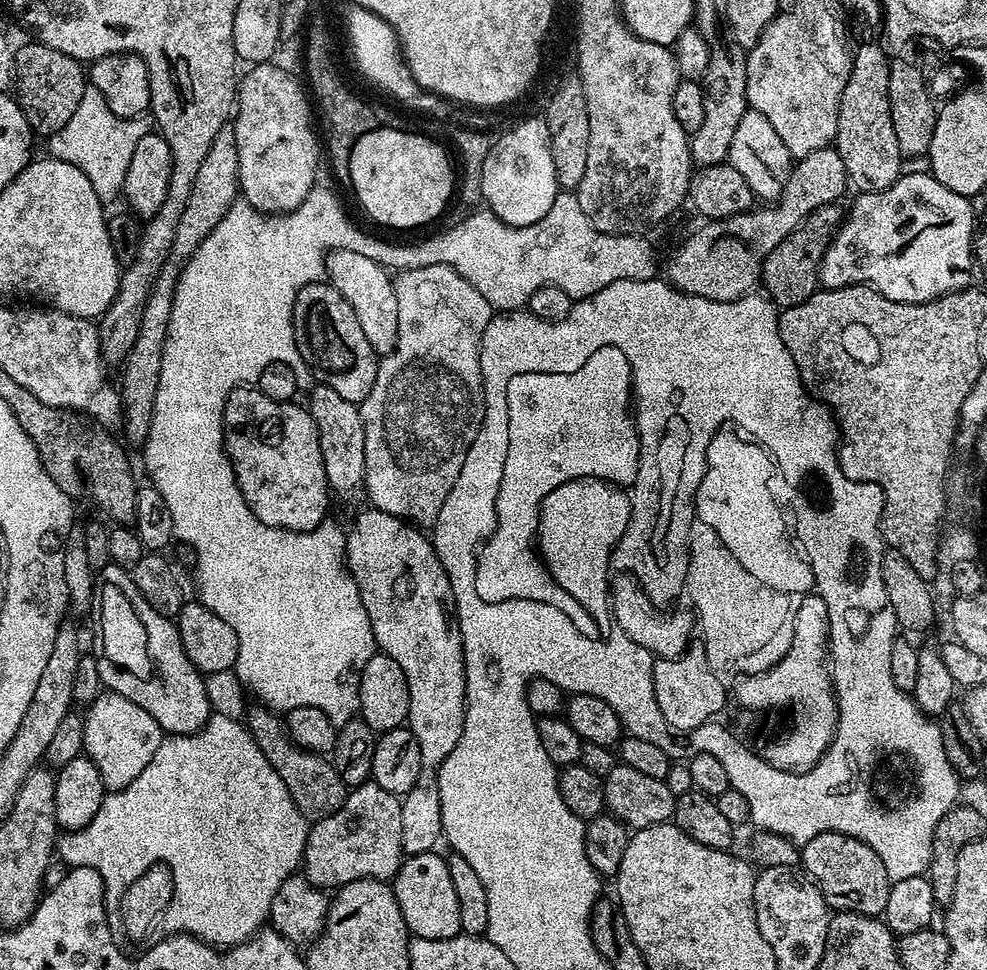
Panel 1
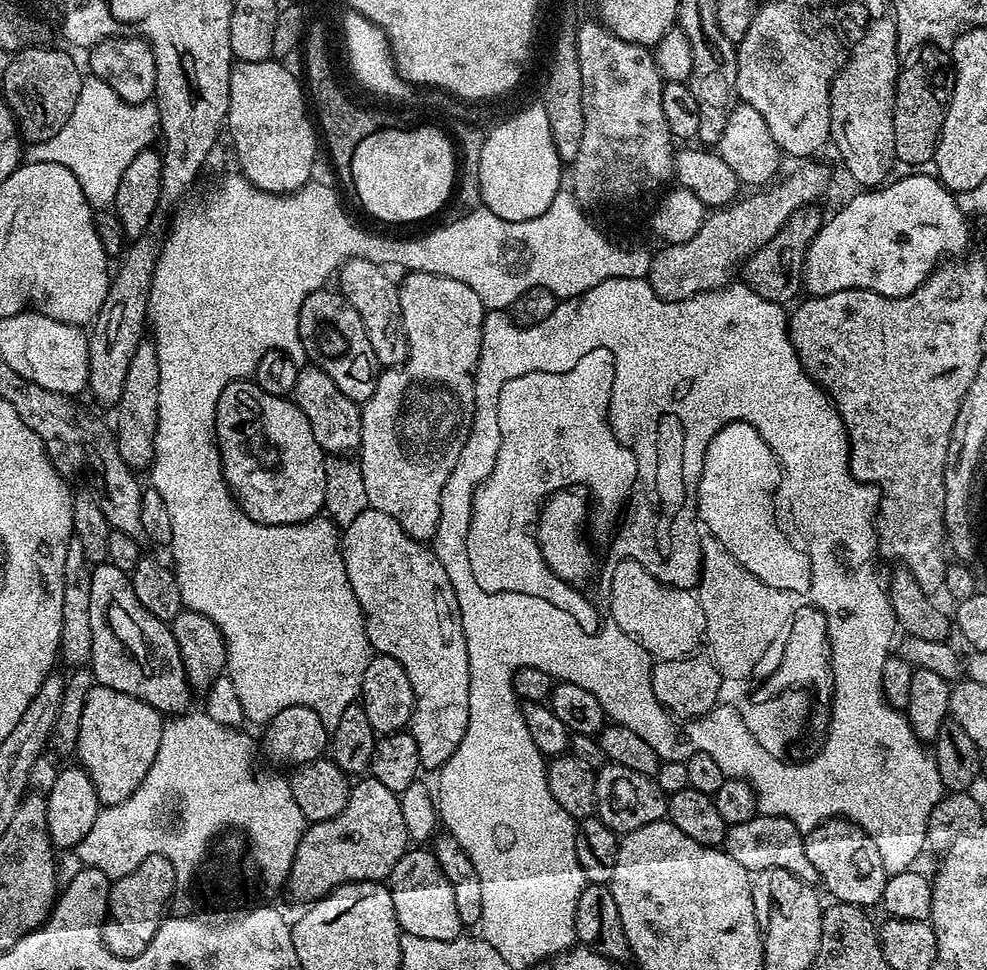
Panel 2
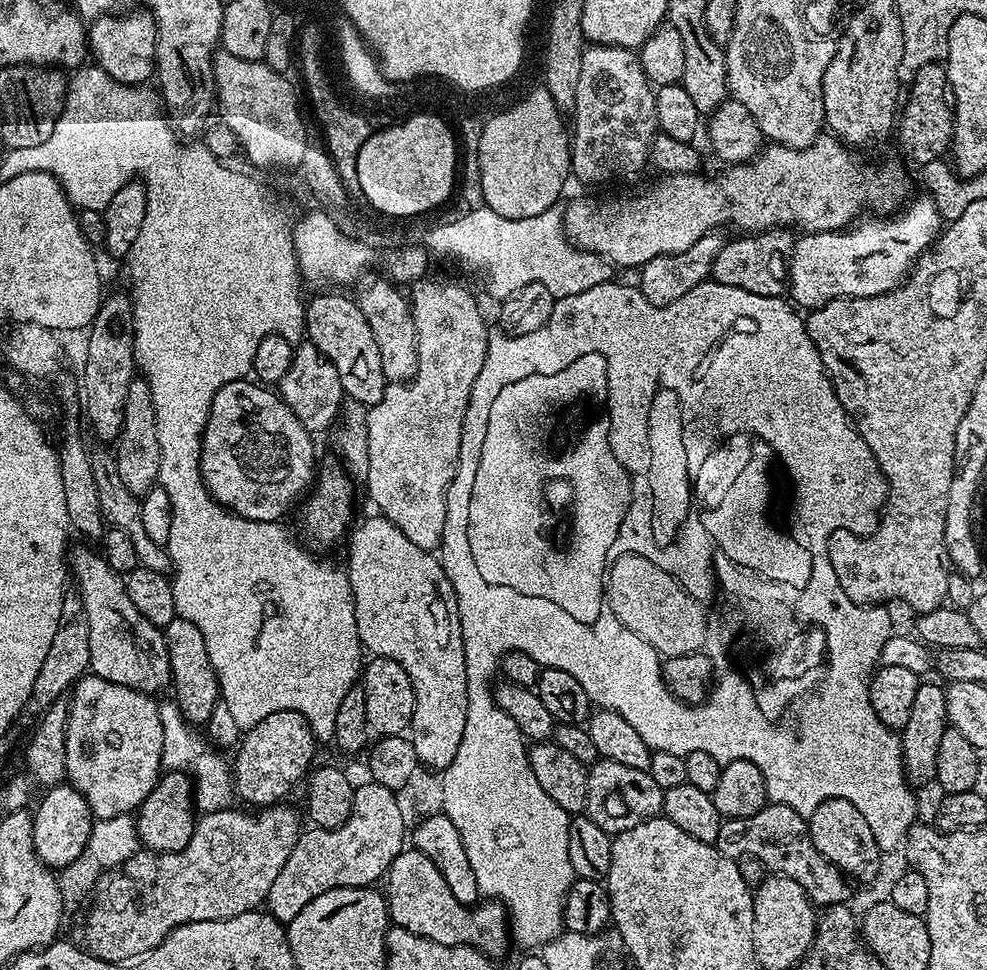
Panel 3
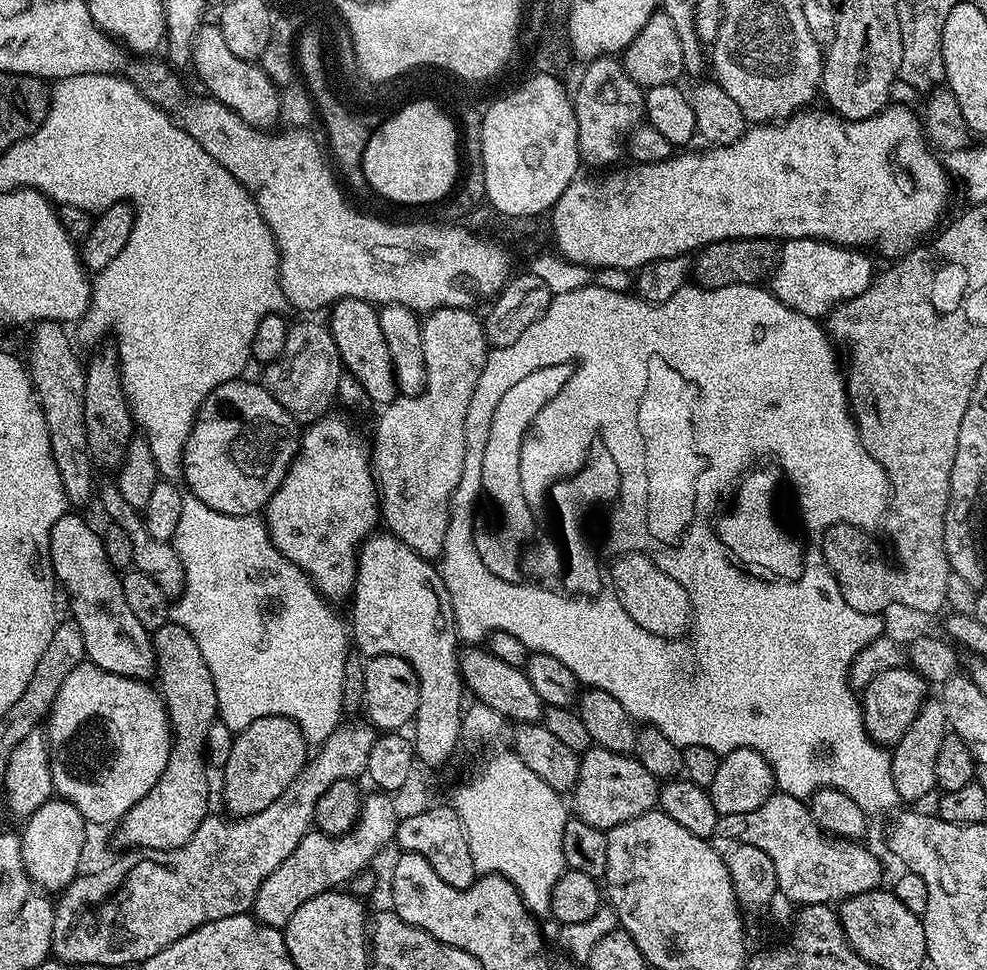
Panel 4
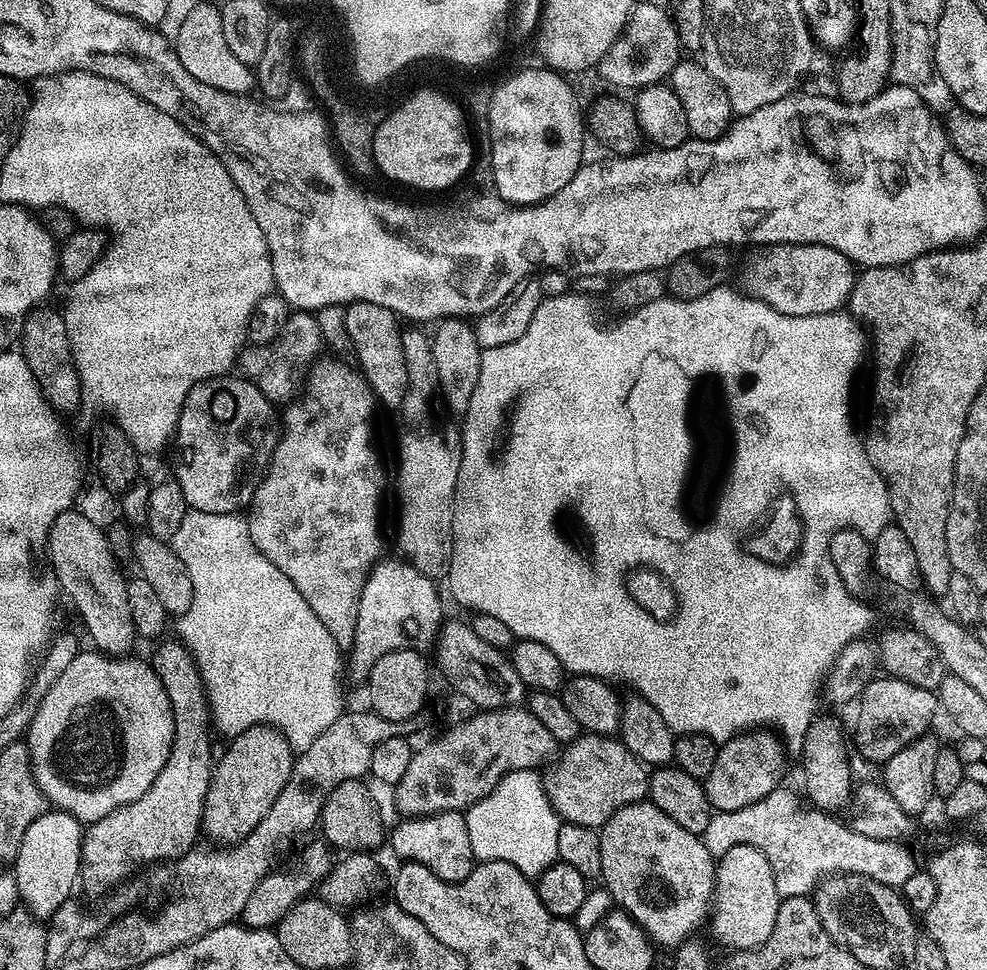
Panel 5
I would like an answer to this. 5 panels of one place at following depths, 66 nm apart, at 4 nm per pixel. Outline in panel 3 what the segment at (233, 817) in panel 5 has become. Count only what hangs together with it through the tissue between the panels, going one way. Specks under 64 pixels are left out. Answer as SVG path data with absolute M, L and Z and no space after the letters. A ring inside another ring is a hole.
M280 710L256 722L241 735L235 749L236 762L230 766L230 776L234 788L248 804L272 806L280 800L296 783L303 781L313 767L318 741L307 718L294 710Z

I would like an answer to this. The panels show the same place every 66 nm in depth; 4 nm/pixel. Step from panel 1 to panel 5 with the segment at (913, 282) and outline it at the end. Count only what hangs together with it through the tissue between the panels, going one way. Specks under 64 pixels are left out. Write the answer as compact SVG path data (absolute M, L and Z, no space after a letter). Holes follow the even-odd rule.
M774 244L761 252L748 268L747 291L763 304L791 316L830 314L847 305L858 272L838 250L821 244Z

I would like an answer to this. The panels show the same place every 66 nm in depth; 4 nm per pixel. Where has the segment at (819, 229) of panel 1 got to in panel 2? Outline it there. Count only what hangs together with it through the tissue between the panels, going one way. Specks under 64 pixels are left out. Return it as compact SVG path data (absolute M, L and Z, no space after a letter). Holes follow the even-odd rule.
M805 206L797 210L786 226L782 226L782 230L770 238L770 242L766 242L752 257L743 261L742 280L750 290L754 290L754 294L781 306L791 305L801 295L808 247L810 242L814 242L826 219L825 213L820 213L818 209L816 206Z

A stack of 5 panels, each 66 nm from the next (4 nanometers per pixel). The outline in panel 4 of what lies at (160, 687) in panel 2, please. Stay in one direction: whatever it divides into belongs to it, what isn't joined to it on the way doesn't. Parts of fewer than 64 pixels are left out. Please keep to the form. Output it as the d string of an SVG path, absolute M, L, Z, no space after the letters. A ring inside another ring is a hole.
M65 514L52 528L50 534L50 562L52 569L56 575L59 587L68 591L68 596L72 599L72 612L70 612L71 619L76 620L78 626L82 630L82 639L85 642L85 654L91 663L96 664L102 670L110 670L110 674L122 674L129 676L135 680L144 680L148 675L153 675L156 672L156 654L154 646L152 645L152 638L149 629L142 626L142 622L138 622L138 617L130 611L130 605L126 602L126 594L122 594L122 576L118 569L115 568L111 562L106 558L106 550L104 549L104 541L99 531L95 532L86 521L80 516L72 516L72 514Z

